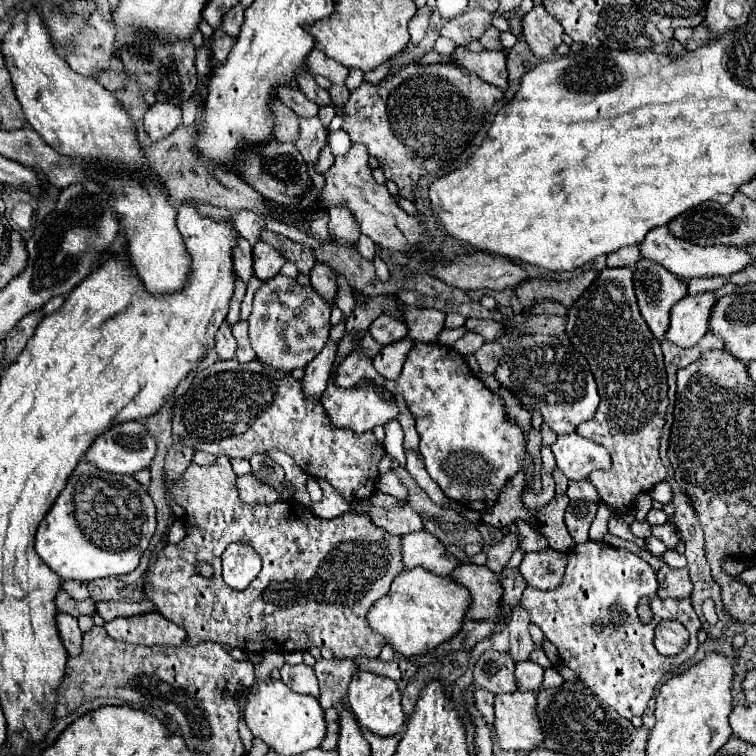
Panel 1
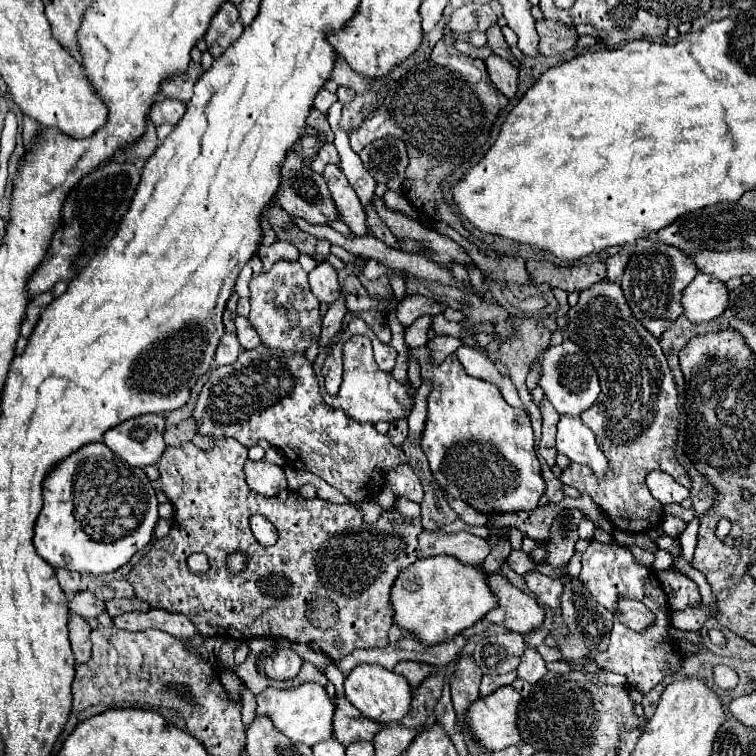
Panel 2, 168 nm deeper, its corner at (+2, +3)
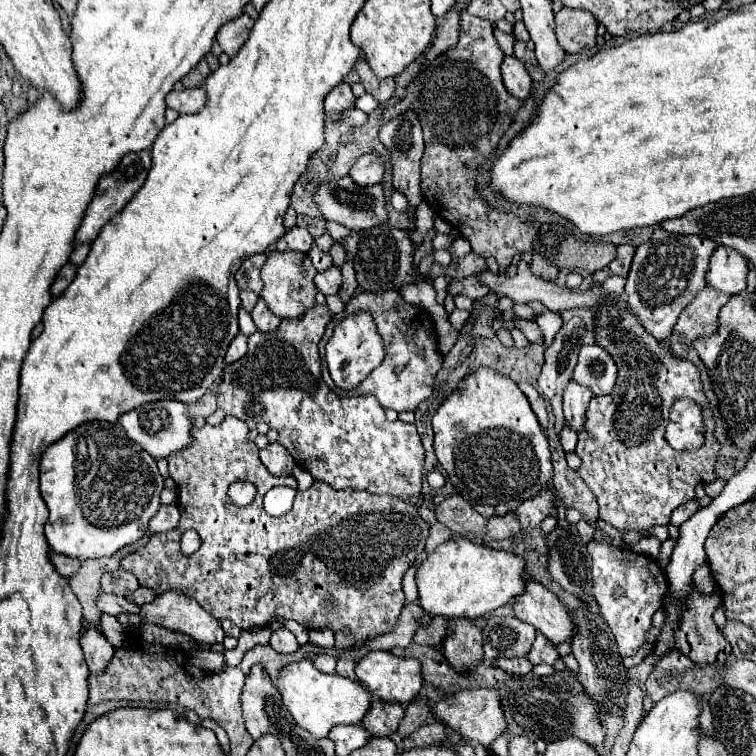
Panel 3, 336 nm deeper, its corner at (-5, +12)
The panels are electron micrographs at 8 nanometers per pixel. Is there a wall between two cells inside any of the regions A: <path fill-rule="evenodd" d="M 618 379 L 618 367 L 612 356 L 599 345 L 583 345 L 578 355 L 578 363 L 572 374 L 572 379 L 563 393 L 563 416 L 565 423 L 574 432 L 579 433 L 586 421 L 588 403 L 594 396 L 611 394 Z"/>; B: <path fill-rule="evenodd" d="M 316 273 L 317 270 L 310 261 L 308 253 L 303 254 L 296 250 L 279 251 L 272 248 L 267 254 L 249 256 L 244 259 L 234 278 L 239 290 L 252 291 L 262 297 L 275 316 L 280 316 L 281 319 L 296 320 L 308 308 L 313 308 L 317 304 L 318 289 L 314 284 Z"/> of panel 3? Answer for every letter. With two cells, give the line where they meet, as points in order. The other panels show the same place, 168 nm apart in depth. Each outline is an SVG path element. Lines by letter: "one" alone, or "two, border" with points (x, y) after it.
A: two, border (572, 379), (585, 385), (595, 395)
B: two, border (267, 254), (260, 268), (263, 284), (260, 294)

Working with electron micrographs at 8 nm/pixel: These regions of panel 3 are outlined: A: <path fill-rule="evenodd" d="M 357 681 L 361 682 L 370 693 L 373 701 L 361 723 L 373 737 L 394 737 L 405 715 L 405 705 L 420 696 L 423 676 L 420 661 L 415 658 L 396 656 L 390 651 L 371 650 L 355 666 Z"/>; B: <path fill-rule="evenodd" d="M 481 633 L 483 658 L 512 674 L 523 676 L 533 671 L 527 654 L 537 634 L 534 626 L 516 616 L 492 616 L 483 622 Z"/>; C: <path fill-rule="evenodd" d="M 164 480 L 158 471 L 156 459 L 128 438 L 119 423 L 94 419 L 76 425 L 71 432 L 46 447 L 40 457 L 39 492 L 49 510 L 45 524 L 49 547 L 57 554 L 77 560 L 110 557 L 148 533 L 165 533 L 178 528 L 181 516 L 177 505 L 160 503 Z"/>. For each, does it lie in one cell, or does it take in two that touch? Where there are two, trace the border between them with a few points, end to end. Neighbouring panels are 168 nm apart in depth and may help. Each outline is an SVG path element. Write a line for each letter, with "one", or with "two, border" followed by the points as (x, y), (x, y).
A: two, border (373, 699), (378, 698), (385, 702), (398, 702), (404, 705)
B: two, border (526, 657), (497, 657), (493, 661)
C: two, border (161, 505), (148, 519), (148, 532)

